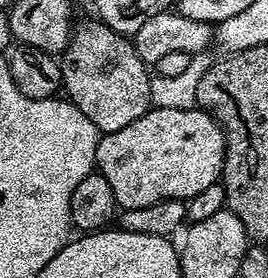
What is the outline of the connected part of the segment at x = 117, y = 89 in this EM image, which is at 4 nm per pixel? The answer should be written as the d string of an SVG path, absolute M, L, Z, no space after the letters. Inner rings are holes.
M92 20L74 27L71 41L61 55L62 89L66 97L103 134L117 132L125 124L133 124L152 109L151 79L148 63L137 56L130 37L110 30L104 22Z

